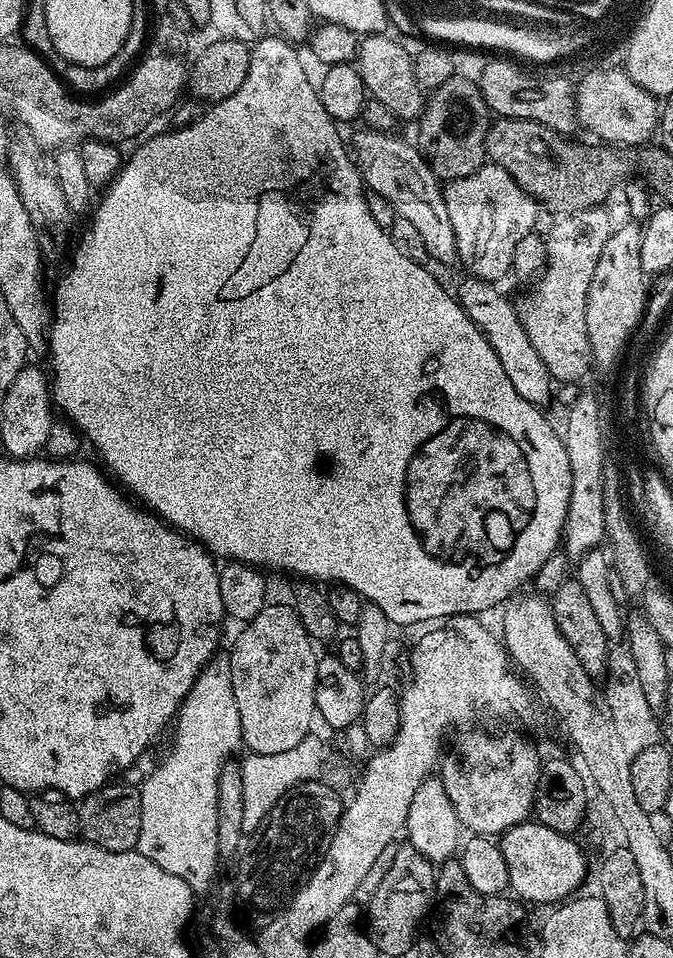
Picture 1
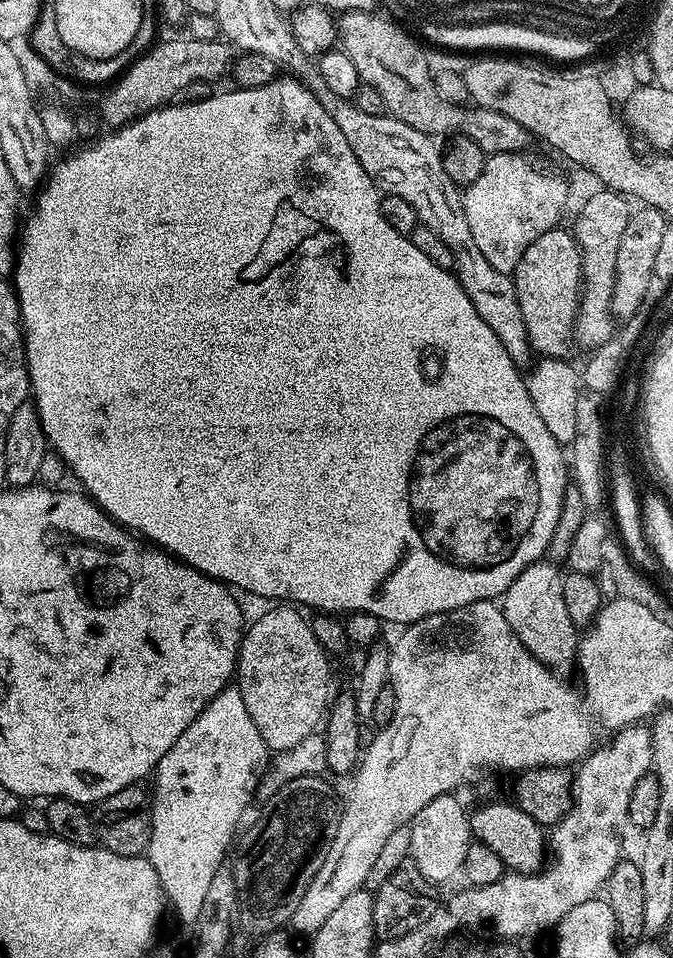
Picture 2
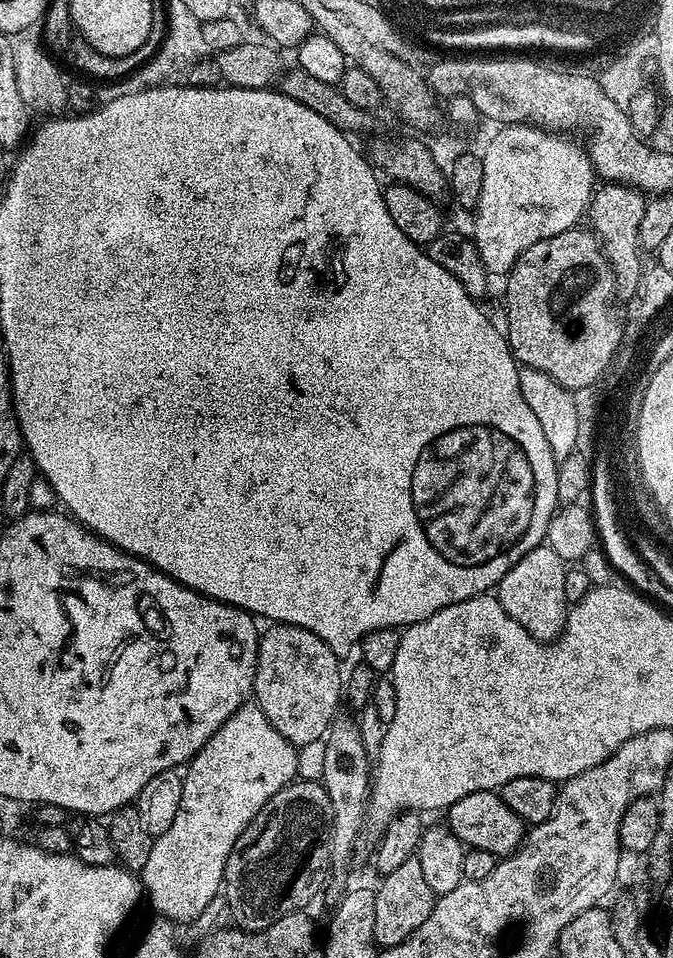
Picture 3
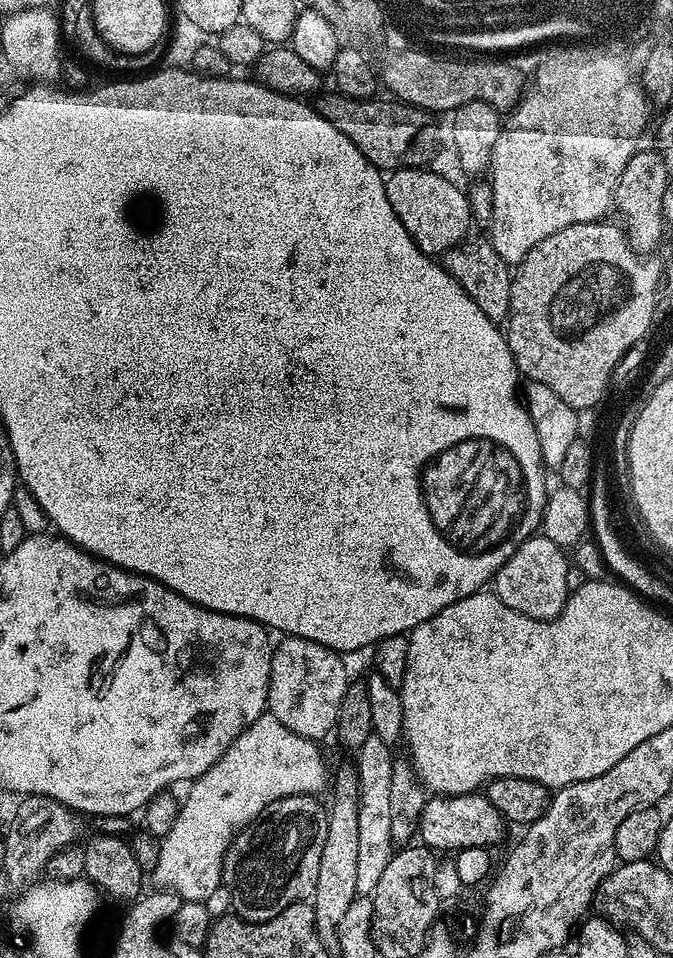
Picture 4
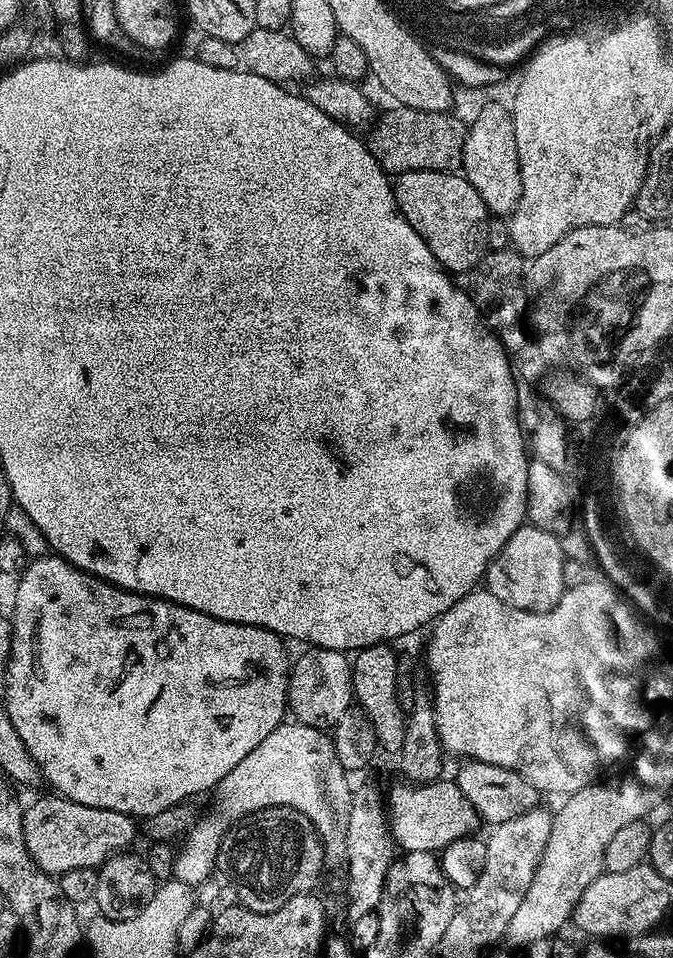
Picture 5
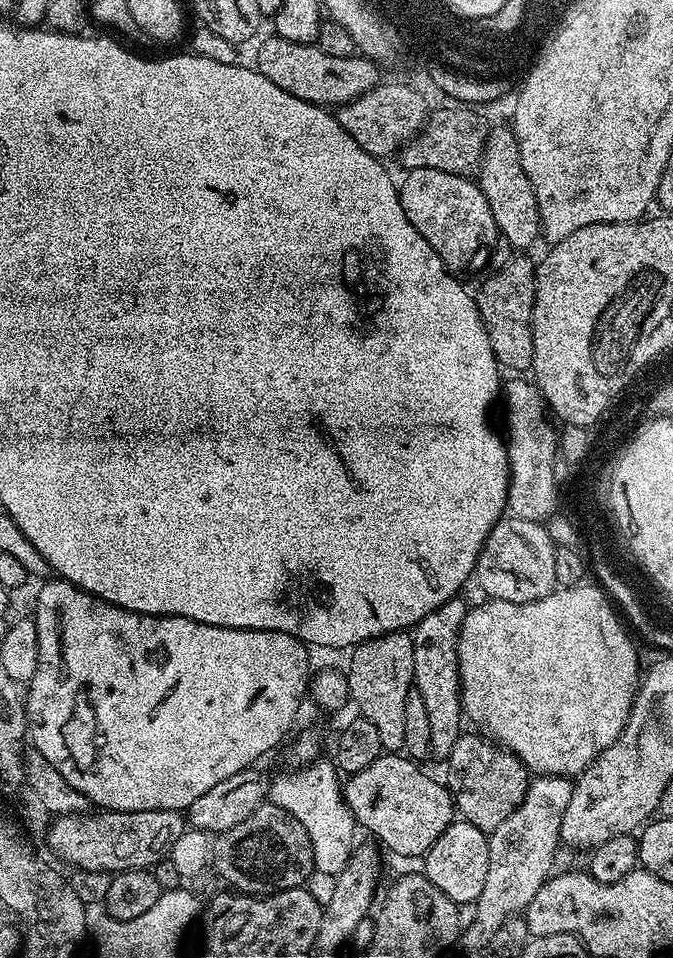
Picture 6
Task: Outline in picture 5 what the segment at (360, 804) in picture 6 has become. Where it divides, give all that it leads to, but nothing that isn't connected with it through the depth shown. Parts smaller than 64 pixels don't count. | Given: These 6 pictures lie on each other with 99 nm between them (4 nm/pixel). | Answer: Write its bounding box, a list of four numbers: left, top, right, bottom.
[386,778,478,854]

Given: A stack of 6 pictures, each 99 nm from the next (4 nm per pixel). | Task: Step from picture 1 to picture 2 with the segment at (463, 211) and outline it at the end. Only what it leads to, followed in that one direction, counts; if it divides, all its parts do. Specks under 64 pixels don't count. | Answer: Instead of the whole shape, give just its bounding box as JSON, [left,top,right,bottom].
[463,152,568,273]

